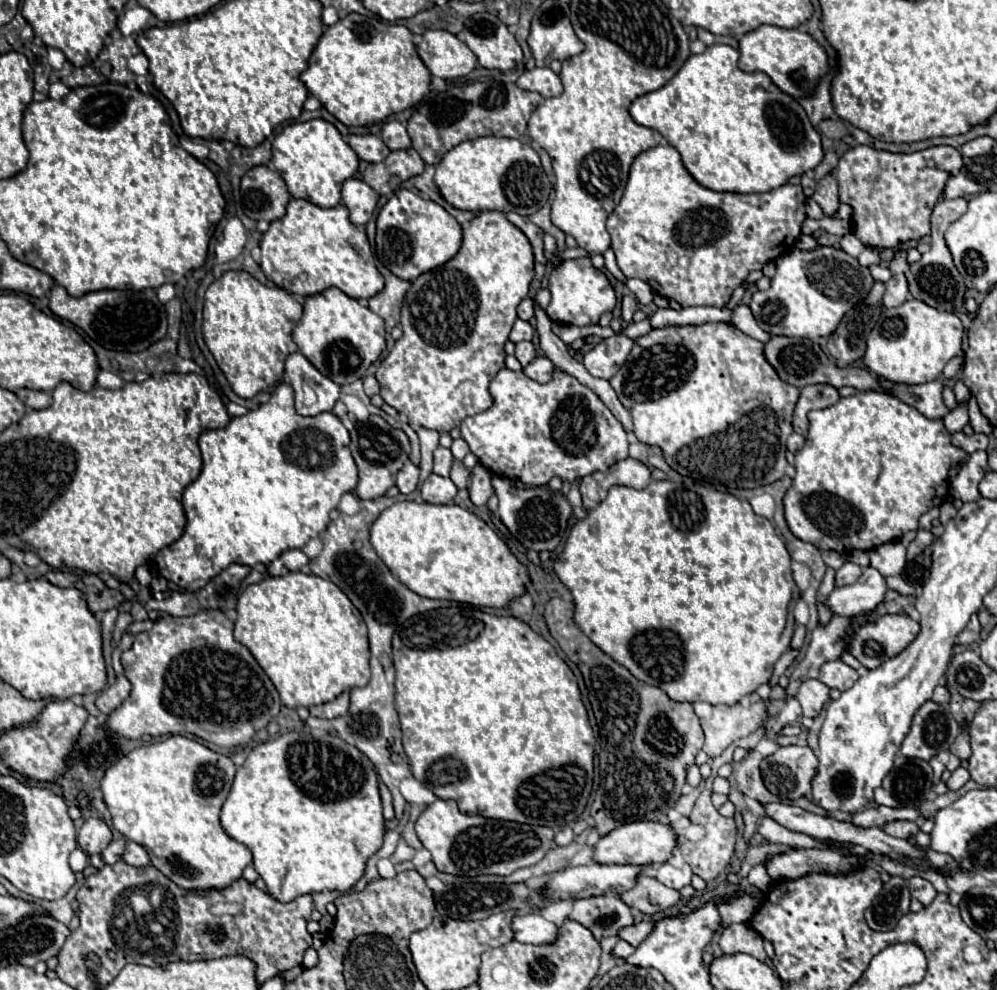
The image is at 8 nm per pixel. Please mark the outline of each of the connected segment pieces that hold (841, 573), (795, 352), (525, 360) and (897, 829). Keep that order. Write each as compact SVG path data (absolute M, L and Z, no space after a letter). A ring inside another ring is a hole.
M845 563L841 569L837 569L835 575L835 587L845 587L845 585L853 585L861 575L861 567L855 563Z
M773 337L769 343L765 343L765 357L767 361L775 367L777 375L787 381L789 385L803 389L805 385L813 385L813 383L827 383L833 385L835 389L839 387L855 387L857 391L867 391L867 389L881 389L881 377L877 377L875 373L867 371L867 369L859 369L859 367L845 367L839 369L835 365L835 361L831 361L817 343L809 341L809 339L797 339L797 337Z
M521 341L517 343L517 351L515 351L515 357L519 359L519 363L525 367L529 365L535 357L537 357L537 351L535 351L535 345L531 341Z
M891 821L883 827L883 831L891 837L899 837L899 839L911 839L919 833L919 827L917 823L913 821Z

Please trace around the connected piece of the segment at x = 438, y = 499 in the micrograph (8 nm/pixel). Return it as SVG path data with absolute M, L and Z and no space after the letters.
M431 473L425 483L421 485L421 497L425 503L433 505L447 505L457 495L457 487L449 477L441 477Z

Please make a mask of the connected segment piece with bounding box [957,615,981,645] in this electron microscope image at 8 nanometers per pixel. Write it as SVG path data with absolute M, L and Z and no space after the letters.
M973 615L971 621L969 621L969 625L959 633L957 643L959 643L959 645L971 645L973 641L979 639L979 631L981 631L981 625L979 625L979 621L977 621L977 615Z

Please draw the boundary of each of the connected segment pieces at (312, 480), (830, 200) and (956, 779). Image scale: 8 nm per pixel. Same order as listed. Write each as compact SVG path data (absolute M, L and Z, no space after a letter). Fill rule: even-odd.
M281 383L265 405L243 417L233 417L223 429L205 431L199 437L203 453L201 475L185 489L183 509L187 515L185 533L161 549L153 559L157 575L173 581L189 593L199 591L211 577L219 575L231 563L255 567L275 561L287 549L301 549L313 537L319 537L329 525L329 515L343 493L357 487L357 467L349 451L349 433L333 413L303 417L295 413L293 389Z
M825 175L823 179L817 181L817 189L813 199L821 205L825 215L833 215L839 207L839 197L837 197L837 179L833 175Z
M959 767L959 769L955 769L955 771L951 773L951 777L949 777L949 781L947 781L947 787L949 787L951 791L957 791L957 789L961 789L969 779L971 779L971 777L969 777L967 769L965 769L965 767Z

